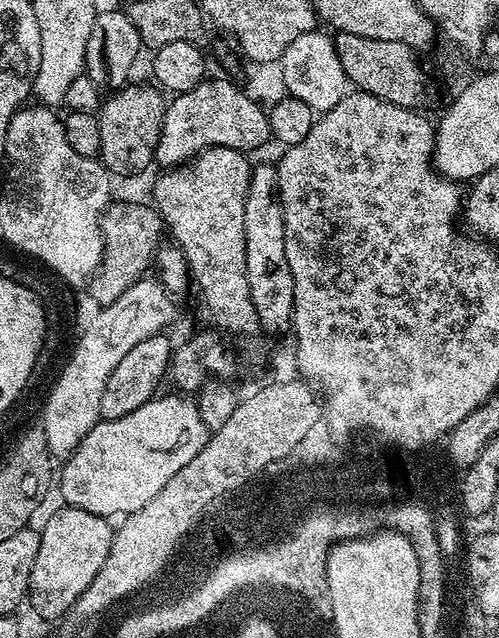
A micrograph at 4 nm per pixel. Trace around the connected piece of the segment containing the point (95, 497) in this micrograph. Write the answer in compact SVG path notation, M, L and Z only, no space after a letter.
M157 395L151 401L142 403L138 411L122 415L122 419L97 421L96 426L86 435L86 439L82 439L82 443L78 443L75 451L63 462L64 470L61 473L59 470L58 483L60 479L63 504L109 519L116 519L145 507L186 463L202 451L210 436L209 429L199 414L197 402L184 395L175 396Z

